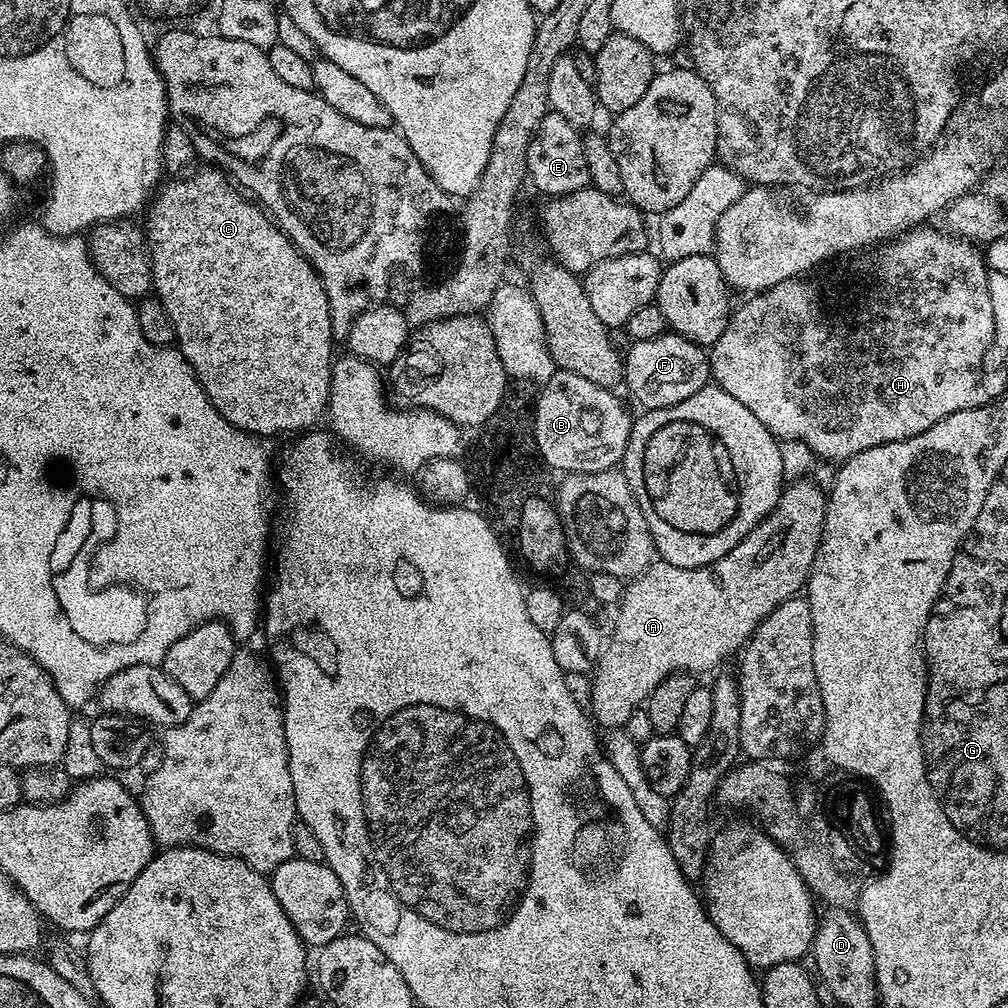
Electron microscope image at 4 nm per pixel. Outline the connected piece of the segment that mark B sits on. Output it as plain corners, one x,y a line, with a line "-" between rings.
555,369
542,392
538,436
552,464
596,473
611,471
623,461
633,419
615,391
596,386
573,371

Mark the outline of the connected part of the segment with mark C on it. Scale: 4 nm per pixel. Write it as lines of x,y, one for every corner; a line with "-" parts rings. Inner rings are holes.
204,166
199,170
193,171
191,174
185,175
183,178
172,178
167,182
159,185
158,191
151,197
150,203
146,208
146,217
148,216
148,228
146,227
146,247
147,253
151,259
151,273
152,273
152,287
154,289
154,295
156,299
162,302
162,306
166,306
166,314
170,314
170,322
174,326
176,331
175,343
180,349
180,353
183,356
188,357
190,366
195,370
198,382
206,390
206,394
210,398
210,402
218,410
218,414
222,414
222,418
226,418
226,422
230,422
235,428
242,429
243,432
247,432
254,436
261,438
269,438
268,436
276,436
279,432
292,432
291,434
299,433
301,430
311,429
320,416
321,418
328,411
328,391
330,390
330,382
332,381
332,366
334,363
334,355
332,356
332,343
334,343
334,337
332,334
332,314
328,310
328,299
324,293
324,284
320,281
320,276
313,270
311,262
307,260
302,253
294,246
292,239
287,236
284,231
276,227
271,216
255,202
249,202
243,200
242,197
236,193
237,185
233,183
231,179
219,167
216,166

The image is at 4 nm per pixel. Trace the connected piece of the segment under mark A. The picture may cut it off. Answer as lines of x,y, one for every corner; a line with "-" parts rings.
796,478
791,481
781,492
778,502
774,506
774,510
770,510
770,514
761,524
754,530
750,530
750,534
746,534
746,538
742,538
742,542
738,542
738,546
734,546
734,550
730,550
730,554
726,554
722,558
718,558
712,564
706,566
698,566
697,568
679,568
673,564
663,562
653,563
651,568
645,570
641,576
635,577
625,587
624,596
620,599
624,603
624,616
620,616
620,624
616,627
616,644
612,644
612,648
608,648
608,656
604,656
604,664
600,664
600,670
591,677
590,680
590,701
592,700
592,708
590,712
593,717
606,724
606,728
610,730
619,729
621,726
627,725
630,714
634,714
647,701
649,694
654,690
654,686
658,686
667,676
675,676
677,674
697,674
696,672
708,672
711,668
716,668
723,662
727,656
735,657
737,653
743,649
750,637
756,633
756,627
767,618
768,615
782,602
793,599
797,595
796,592
805,587
808,583
808,575
812,573
812,563
816,557
816,551
820,545
820,535
824,529
824,509
826,507
825,489
820,489
818,485
811,484
808,478

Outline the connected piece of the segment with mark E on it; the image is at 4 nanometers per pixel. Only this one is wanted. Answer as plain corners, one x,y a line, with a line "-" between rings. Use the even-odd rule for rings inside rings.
549,110
542,118
528,151
528,180
544,198
574,194
574,190
589,187
588,163
581,129
572,125
562,114

